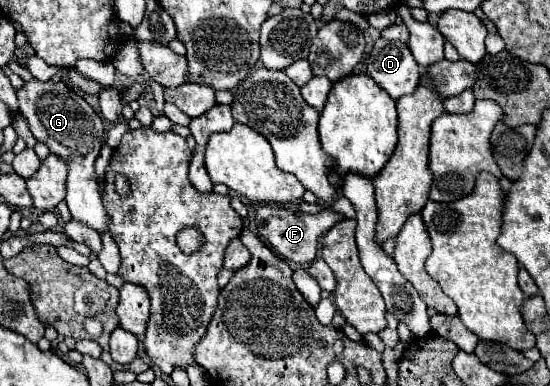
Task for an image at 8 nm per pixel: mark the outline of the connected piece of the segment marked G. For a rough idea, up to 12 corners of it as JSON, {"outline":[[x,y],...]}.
{"outline":[[64,82],[16,94],[32,136],[68,164],[72,218],[108,230],[100,116]]}

